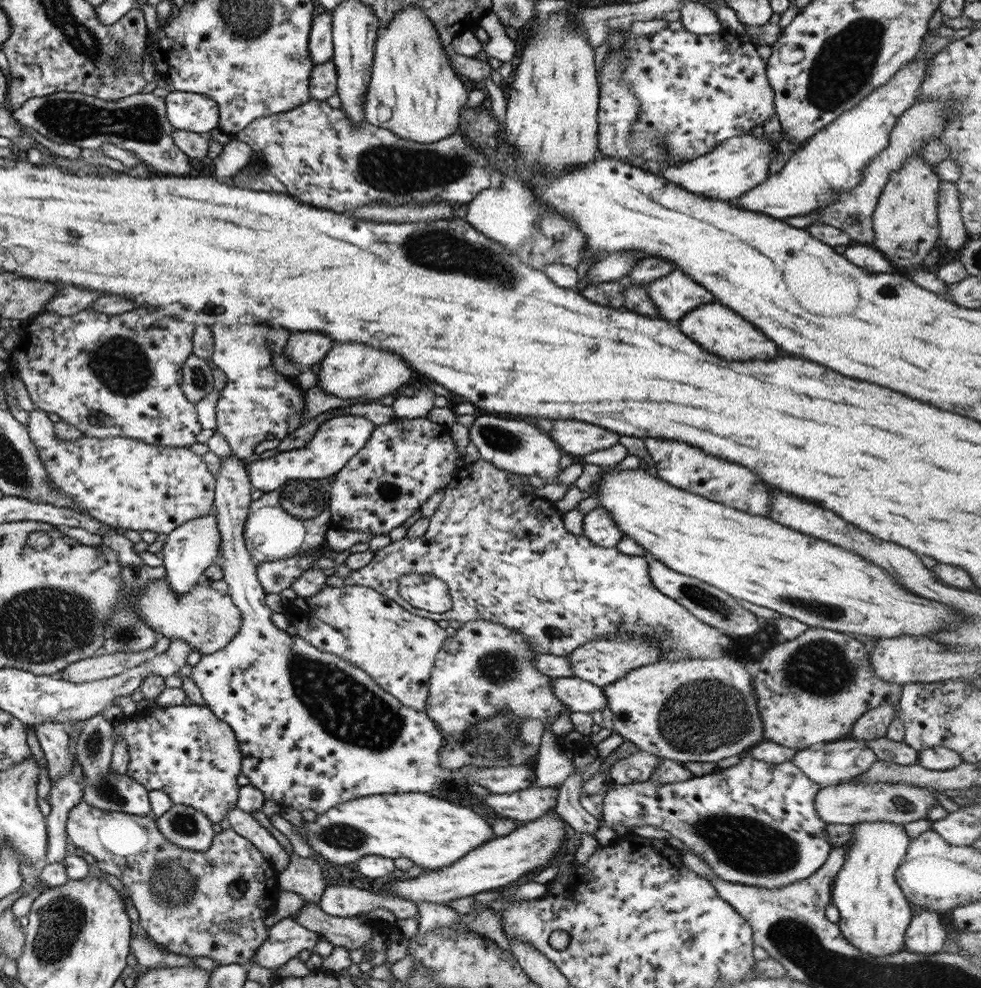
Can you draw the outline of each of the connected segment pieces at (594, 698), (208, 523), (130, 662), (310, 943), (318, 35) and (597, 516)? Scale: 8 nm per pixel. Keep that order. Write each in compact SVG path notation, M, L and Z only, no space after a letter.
M573 677L551 678L553 693L570 713L593 713L607 707L607 699L601 687L589 681Z
M211 508L209 514L187 520L181 526L173 528L169 534L165 535L161 551L162 566L165 568L165 575L162 578L165 578L167 586L177 594L189 592L191 586L200 580L203 570L218 558L220 542L221 534L219 534L219 528L217 528L213 508Z
M153 647L141 652L113 652L78 660L63 667L61 680L73 684L115 676L153 657Z
M289 917L275 922L267 931L265 940L253 953L246 966L251 963L257 963L257 966L267 969L281 966L290 958L297 956L301 950L312 951L315 943L323 939L321 934L303 928Z
M327 10L312 16L307 51L314 65L321 64L333 56L332 16Z
M597 507L585 513L581 534L591 543L603 548L614 547L623 538L623 532L613 521L609 511Z

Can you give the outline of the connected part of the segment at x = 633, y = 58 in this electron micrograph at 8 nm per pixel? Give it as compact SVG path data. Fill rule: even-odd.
M665 28L651 35L623 37L623 32L616 30L607 33L605 46L608 52L623 48L629 58L625 59L621 82L629 84L639 109L627 142L633 146L633 154L642 159L688 161L703 156L723 140L750 134L751 128L763 126L774 115L774 92L766 79L766 63L757 55L756 47L740 36L727 32L694 35L683 28L677 32Z

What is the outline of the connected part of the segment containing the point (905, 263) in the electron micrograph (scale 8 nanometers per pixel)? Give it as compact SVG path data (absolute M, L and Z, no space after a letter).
M917 152L915 156L907 156L905 164L889 174L887 184L881 190L877 204L871 215L871 229L873 239L870 246L875 248L889 262L893 262L902 269L917 269L919 264L928 255L931 248L938 245L938 222L937 222L937 191L940 180L925 159Z

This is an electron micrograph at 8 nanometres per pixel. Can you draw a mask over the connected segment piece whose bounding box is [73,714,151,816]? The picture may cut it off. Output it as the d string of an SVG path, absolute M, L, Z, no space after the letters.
M99 714L93 716L85 722L82 722L80 732L76 736L75 760L80 767L82 778L80 778L80 790L82 792L83 802L105 810L106 812L122 812L131 815L150 816L150 804L148 801L148 792L132 780L126 774L116 774L110 770L110 762L112 758L112 749L114 740L112 740L113 722L105 721Z

